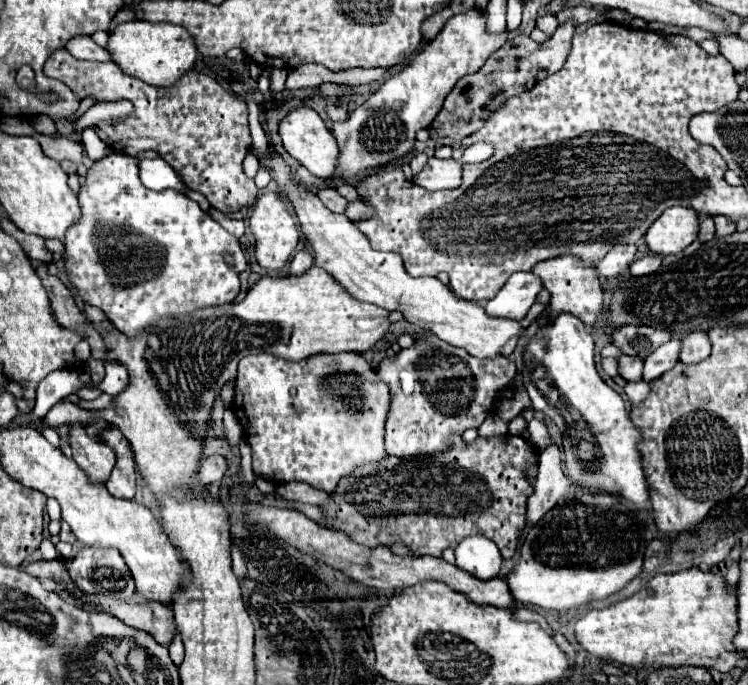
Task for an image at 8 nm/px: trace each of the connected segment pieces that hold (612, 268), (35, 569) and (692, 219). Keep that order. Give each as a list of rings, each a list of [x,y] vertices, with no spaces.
[[[617,244],[613,246],[607,256],[597,264],[597,274],[603,278],[617,278],[621,272],[625,272],[631,262],[635,260],[637,246],[635,244]]]
[[[37,560],[37,562],[29,564],[25,570],[27,570],[31,576],[39,578],[39,580],[51,578],[51,580],[63,584],[63,590],[65,590],[65,592],[75,590],[75,584],[73,584],[73,580],[69,578],[63,560]]]
[[[673,206],[665,210],[643,236],[651,254],[679,254],[687,248],[699,230],[697,212],[683,206]]]

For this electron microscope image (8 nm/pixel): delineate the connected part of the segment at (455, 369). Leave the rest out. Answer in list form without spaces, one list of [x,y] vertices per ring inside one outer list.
[[[427,336],[415,346],[401,350],[393,360],[383,360],[377,368],[379,378],[391,390],[391,410],[385,424],[385,448],[389,456],[411,458],[411,456],[437,456],[447,452],[453,436],[461,436],[467,428],[479,428],[487,416],[495,412],[497,396],[503,388],[511,386],[515,378],[515,362],[511,358],[479,360],[467,354],[463,348],[455,348],[441,342],[437,336]]]

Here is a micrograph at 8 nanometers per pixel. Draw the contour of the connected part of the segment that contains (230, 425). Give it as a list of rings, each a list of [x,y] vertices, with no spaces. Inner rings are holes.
[[[225,410],[225,416],[223,416],[223,426],[225,426],[225,440],[231,448],[237,448],[239,442],[243,440],[243,428],[237,420],[237,416],[233,414],[233,410]]]

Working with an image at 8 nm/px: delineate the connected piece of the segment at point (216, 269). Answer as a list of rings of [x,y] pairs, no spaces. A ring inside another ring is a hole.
[[[111,152],[101,162],[95,162],[89,168],[85,178],[87,178],[85,186],[81,186],[81,192],[79,192],[79,204],[81,204],[83,216],[77,222],[77,226],[71,226],[67,230],[67,234],[65,234],[65,264],[67,264],[69,278],[71,278],[73,286],[75,286],[75,290],[81,294],[83,302],[89,302],[89,304],[101,308],[105,312],[105,316],[115,324],[115,328],[119,332],[123,332],[127,338],[133,340],[141,330],[147,330],[149,326],[155,326],[161,318],[171,318],[171,316],[177,316],[177,314],[191,314],[193,310],[199,310],[199,308],[229,304],[229,302],[235,300],[235,296],[239,294],[239,274],[247,266],[245,256],[243,256],[241,246],[239,246],[239,240],[233,234],[229,234],[219,222],[215,222],[207,212],[203,212],[197,202],[193,202],[185,194],[179,194],[179,192],[173,192],[173,190],[153,192],[153,190],[145,188],[141,184],[141,180],[139,180],[137,158],[121,154],[121,152]],[[225,254],[229,254],[233,258],[233,264],[225,262]]]

